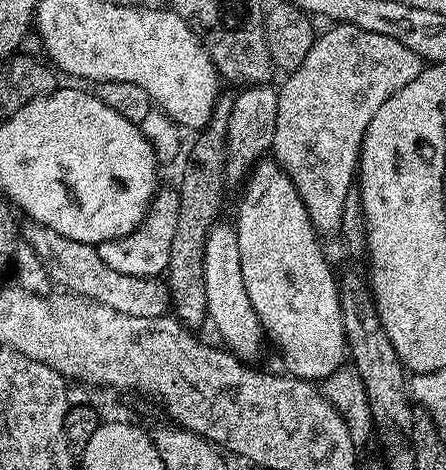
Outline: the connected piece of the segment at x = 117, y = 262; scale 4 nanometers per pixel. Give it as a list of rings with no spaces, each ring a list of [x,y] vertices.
[[[158,189],[149,203],[149,212],[127,236],[115,238],[112,242],[102,242],[97,247],[97,255],[115,272],[123,272],[123,276],[139,276],[140,278],[156,278],[164,275],[171,260],[171,240],[175,236],[175,223],[179,220],[179,196],[177,190]]]

